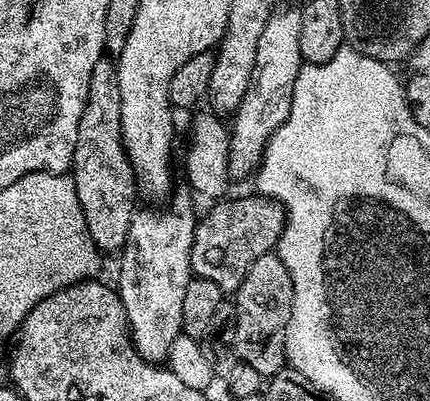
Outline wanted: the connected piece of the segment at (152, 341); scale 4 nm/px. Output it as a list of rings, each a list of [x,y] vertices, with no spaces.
[[[188,188],[179,189],[168,198],[166,209],[138,208],[134,212],[115,280],[137,354],[154,363],[168,362],[171,343],[182,336],[183,294],[194,278],[191,247],[199,217],[193,214],[194,194]]]

